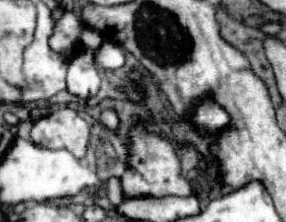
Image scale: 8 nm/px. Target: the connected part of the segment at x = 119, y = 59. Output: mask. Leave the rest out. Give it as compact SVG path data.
M103 42L103 46L95 54L95 64L103 70L117 70L125 62L125 50L119 44Z

